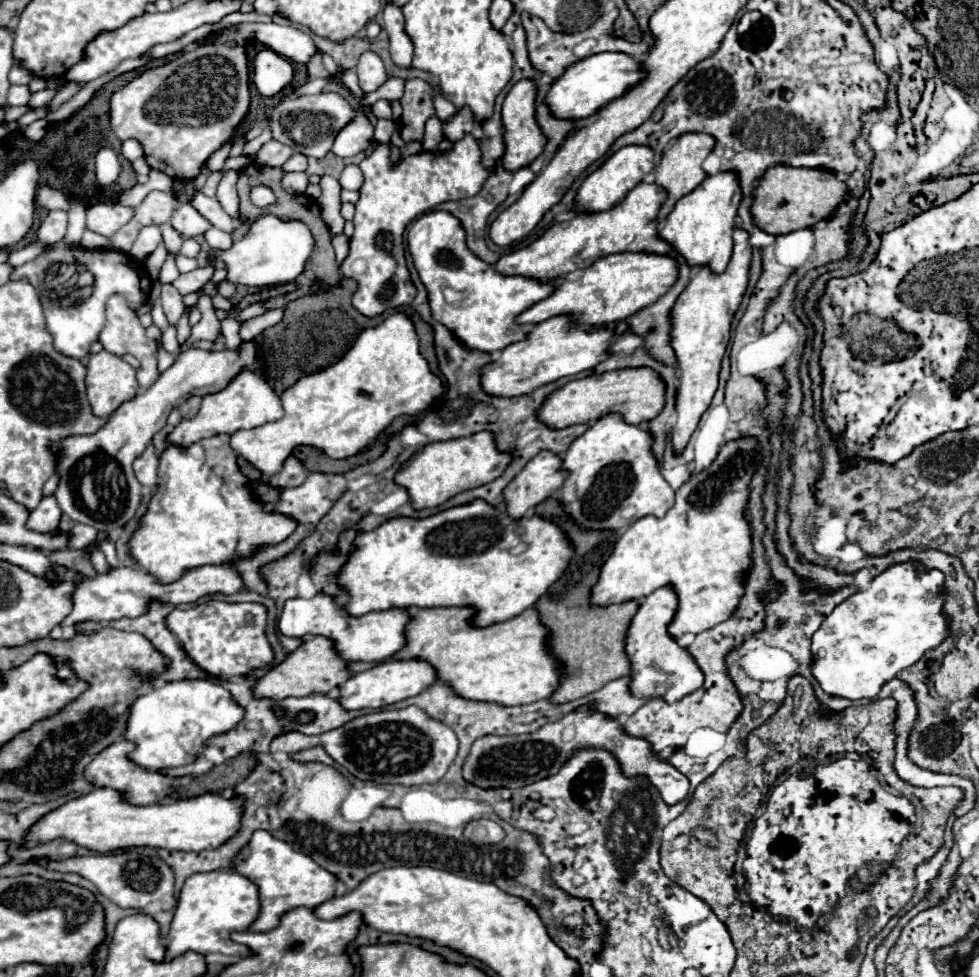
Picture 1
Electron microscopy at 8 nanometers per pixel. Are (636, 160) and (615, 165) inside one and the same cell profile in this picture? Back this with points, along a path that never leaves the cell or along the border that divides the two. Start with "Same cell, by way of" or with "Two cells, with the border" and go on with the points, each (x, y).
Same cell, by way of (627, 152)

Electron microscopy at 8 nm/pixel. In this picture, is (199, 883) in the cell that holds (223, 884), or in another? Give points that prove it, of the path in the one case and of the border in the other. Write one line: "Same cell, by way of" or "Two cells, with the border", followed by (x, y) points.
Same cell, by way of (205, 892)

